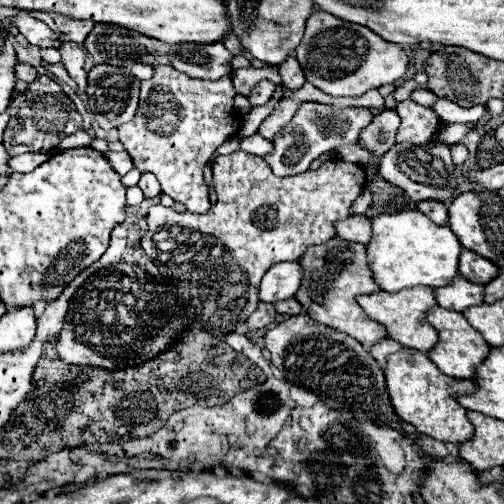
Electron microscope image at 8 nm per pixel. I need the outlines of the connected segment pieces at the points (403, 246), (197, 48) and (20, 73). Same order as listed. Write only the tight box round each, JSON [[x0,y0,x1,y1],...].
[[366,210,462,292],[84,24,232,80],[16,62,38,82]]

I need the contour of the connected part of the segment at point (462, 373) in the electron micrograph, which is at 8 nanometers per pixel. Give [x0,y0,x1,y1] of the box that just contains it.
[426,306,490,380]

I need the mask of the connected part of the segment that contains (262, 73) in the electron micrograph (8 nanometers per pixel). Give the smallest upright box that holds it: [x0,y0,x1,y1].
[232,66,280,96]

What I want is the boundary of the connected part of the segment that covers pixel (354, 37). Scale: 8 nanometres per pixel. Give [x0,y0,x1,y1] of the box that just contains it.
[296,10,408,96]

